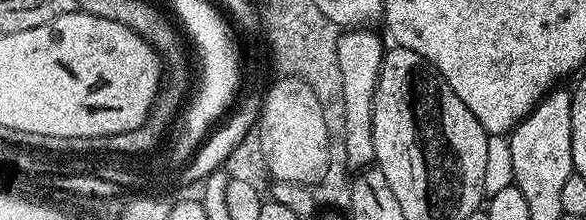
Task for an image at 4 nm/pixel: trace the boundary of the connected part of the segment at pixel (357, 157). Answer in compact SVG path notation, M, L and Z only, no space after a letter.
M367 28L354 29L343 33L343 44L341 44L341 66L345 74L345 94L347 98L344 101L344 118L341 121L345 134L345 156L348 162L355 166L354 169L368 167L374 161L374 144L372 142L372 104L374 98L374 88L377 85L378 72L381 69L382 58L385 53L380 38L373 33L373 30Z

